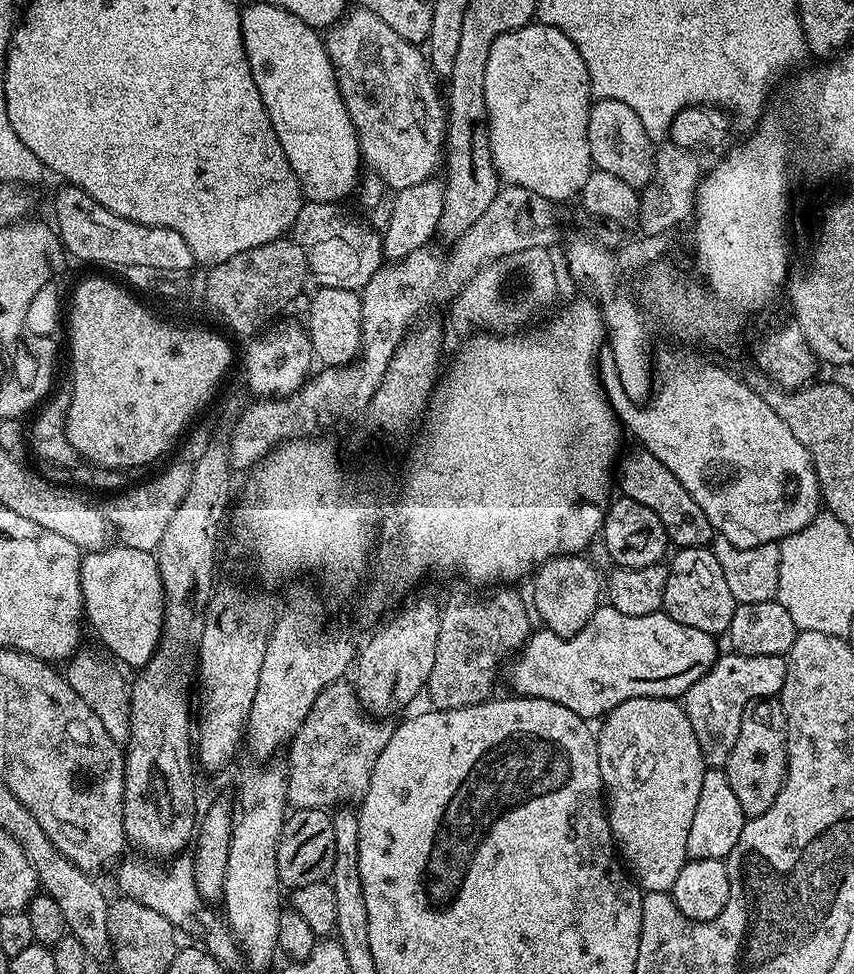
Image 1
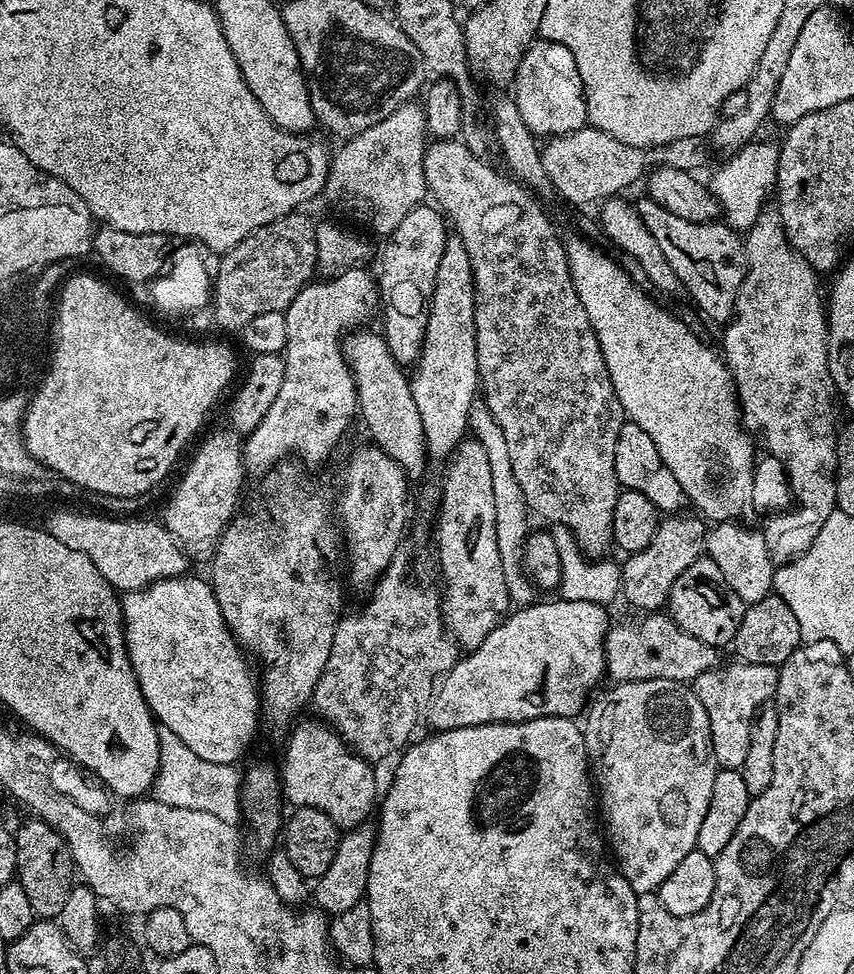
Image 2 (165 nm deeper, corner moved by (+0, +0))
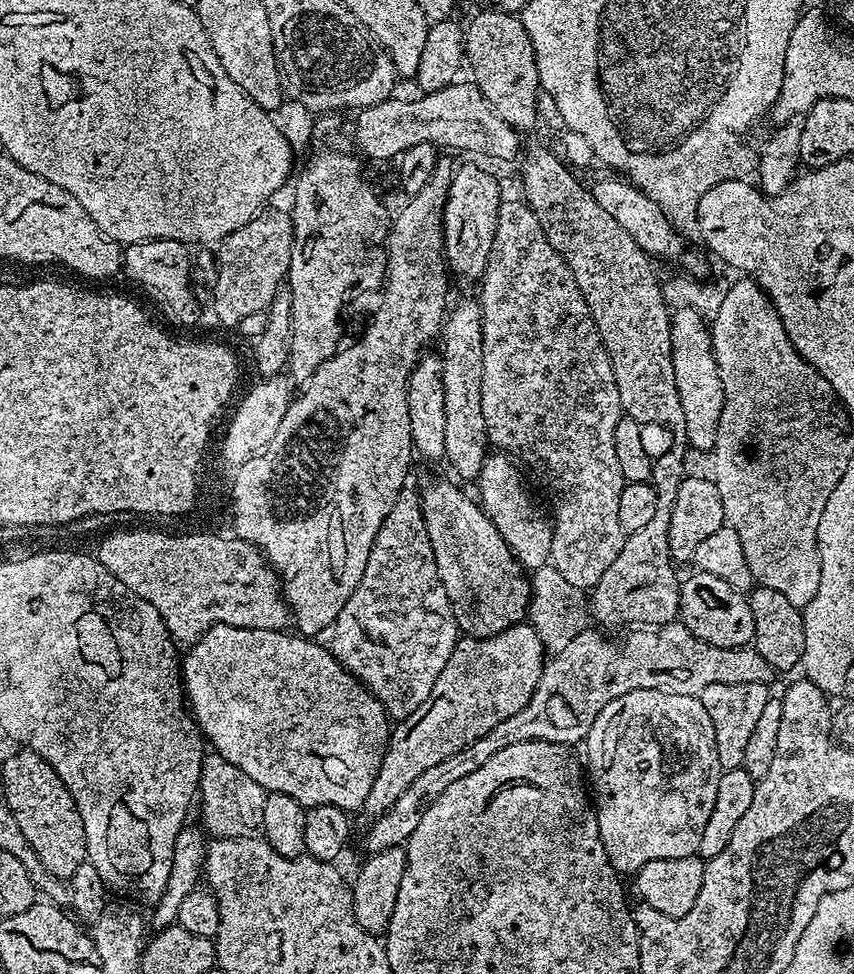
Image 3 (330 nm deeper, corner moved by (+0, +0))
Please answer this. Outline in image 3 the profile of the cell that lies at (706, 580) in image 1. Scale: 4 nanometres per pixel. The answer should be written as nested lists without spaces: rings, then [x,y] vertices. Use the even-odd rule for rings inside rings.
[[[693,571],[692,576],[684,576],[680,586],[680,615],[679,623],[685,624],[690,634],[697,636],[702,642],[710,646],[722,646],[723,648],[747,648],[754,638],[754,618],[748,605],[748,597],[745,593],[736,592],[722,578],[714,578],[714,574]]]

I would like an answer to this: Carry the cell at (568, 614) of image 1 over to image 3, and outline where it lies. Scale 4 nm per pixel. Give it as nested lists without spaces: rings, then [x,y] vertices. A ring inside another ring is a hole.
[[[489,454],[484,459],[478,477],[478,503],[490,518],[490,522],[494,522],[498,534],[502,534],[506,546],[510,546],[513,558],[525,569],[543,568],[552,558],[552,522],[549,513],[545,509],[543,512],[536,505],[531,490],[520,477],[521,469],[514,463],[513,457],[508,454],[496,455],[500,456]]]

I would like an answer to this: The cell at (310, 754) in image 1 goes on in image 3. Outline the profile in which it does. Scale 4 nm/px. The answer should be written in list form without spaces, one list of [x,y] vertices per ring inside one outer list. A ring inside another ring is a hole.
[[[405,487],[390,514],[386,514],[386,522],[382,522],[374,538],[362,582],[358,582],[354,594],[350,594],[346,606],[342,606],[330,635],[330,651],[336,661],[372,691],[393,721],[405,720],[430,698],[430,690],[434,690],[438,674],[446,670],[446,662],[450,662],[450,654],[454,654],[454,646],[462,633],[456,624],[450,598],[446,598],[446,586],[442,586],[442,578],[438,578],[434,546],[430,546],[430,534],[426,534],[420,494],[415,487]]]

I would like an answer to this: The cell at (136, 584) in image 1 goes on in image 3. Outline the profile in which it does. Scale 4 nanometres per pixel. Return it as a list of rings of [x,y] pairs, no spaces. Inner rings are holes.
[[[216,624],[193,641],[187,649],[189,652],[183,653],[182,656],[182,683],[192,719],[195,720],[196,727],[200,729],[213,753],[248,774],[267,793],[290,794],[290,798],[294,798],[294,802],[298,802],[306,810],[314,806],[334,806],[345,810],[363,809],[366,794],[370,792],[370,786],[374,786],[378,766],[382,766],[382,758],[388,749],[390,735],[388,711],[384,709],[382,702],[378,702],[378,698],[374,698],[374,694],[364,683],[355,680],[349,672],[344,671],[344,667],[336,661],[336,657],[325,645],[323,648],[322,645],[316,644],[320,642],[315,639],[289,632],[288,630],[244,629],[238,626]]]

